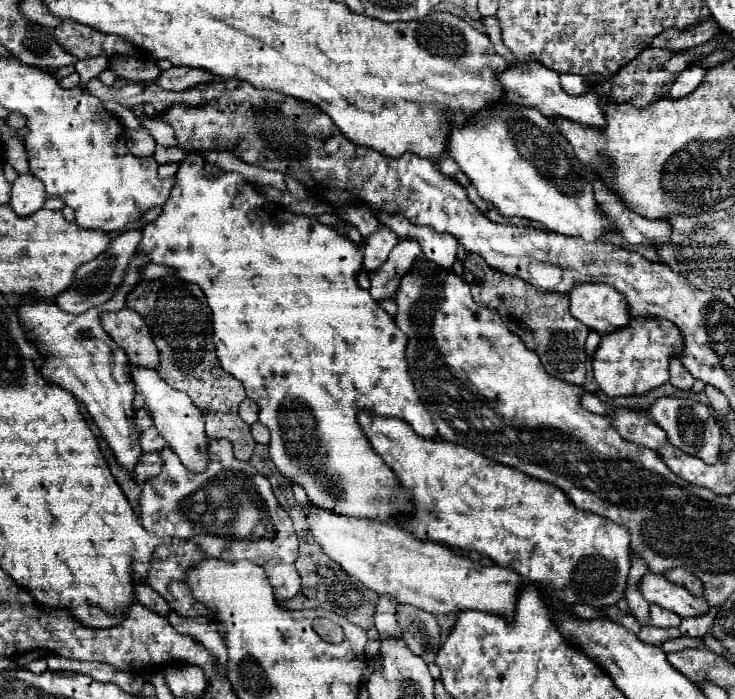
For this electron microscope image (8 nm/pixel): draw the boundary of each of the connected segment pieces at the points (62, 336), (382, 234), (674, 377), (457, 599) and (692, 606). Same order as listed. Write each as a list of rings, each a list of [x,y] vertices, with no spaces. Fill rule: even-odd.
[[[136,254],[126,272],[126,280],[124,280],[122,288],[112,296],[112,300],[108,300],[108,304],[104,304],[100,308],[88,310],[82,316],[66,314],[54,302],[42,302],[42,300],[24,304],[18,310],[20,322],[22,322],[28,338],[32,342],[36,342],[38,350],[46,356],[44,374],[54,384],[60,384],[62,388],[72,392],[88,408],[88,412],[94,418],[94,422],[98,424],[106,444],[114,450],[118,462],[124,468],[128,468],[130,474],[134,472],[134,466],[136,466],[138,458],[142,456],[142,448],[138,444],[140,432],[132,424],[132,416],[134,416],[132,400],[134,400],[136,392],[134,392],[132,380],[130,380],[128,358],[126,358],[124,350],[102,330],[98,316],[104,310],[124,308],[124,296],[140,280],[138,270],[144,264],[148,264],[148,260],[144,260],[144,256]]]
[[[386,226],[380,228],[378,232],[374,232],[372,236],[368,236],[368,238],[366,238],[366,244],[368,244],[368,246],[366,246],[366,252],[364,252],[364,268],[366,268],[368,272],[378,270],[378,268],[386,262],[390,250],[392,250],[398,242],[400,242],[400,238],[398,238],[392,230],[388,230]]]
[[[672,356],[670,358],[670,382],[676,386],[676,388],[682,388],[682,390],[690,390],[692,388],[692,374],[684,368],[684,364],[680,362],[680,358]]]
[[[308,504],[304,508],[310,534],[324,552],[350,576],[358,578],[376,594],[394,596],[402,604],[416,606],[432,614],[450,614],[460,610],[484,610],[512,616],[518,588],[524,580],[510,568],[480,566],[468,556],[460,556],[446,546],[414,540],[402,528],[372,518],[338,514],[334,510]]]
[[[644,574],[638,582],[638,590],[644,600],[648,600],[650,604],[658,604],[670,612],[676,612],[680,618],[700,616],[710,608],[704,598],[696,600],[696,596],[686,592],[686,588],[668,582],[662,574]]]

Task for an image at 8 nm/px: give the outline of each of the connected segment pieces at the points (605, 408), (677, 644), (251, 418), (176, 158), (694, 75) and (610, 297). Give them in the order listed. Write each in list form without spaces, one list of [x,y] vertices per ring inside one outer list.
[[[584,394],[582,404],[584,404],[584,408],[588,408],[590,412],[596,412],[596,414],[610,414],[610,412],[614,412],[614,410],[616,410],[614,406],[610,406],[610,404],[602,402],[596,394]]]
[[[680,636],[680,638],[674,638],[670,642],[664,644],[664,652],[672,652],[672,650],[682,650],[682,648],[698,648],[698,646],[704,646],[704,640],[702,638],[686,638],[686,636]]]
[[[244,398],[242,404],[240,404],[240,418],[246,422],[246,424],[254,424],[258,420],[258,404],[250,398]]]
[[[156,146],[156,152],[154,152],[154,160],[158,164],[166,164],[166,162],[180,162],[184,156],[188,154],[188,150],[182,150],[182,148],[164,148],[164,146]]]
[[[692,64],[692,68],[686,68],[686,70],[676,78],[676,84],[672,84],[672,88],[668,90],[668,96],[680,98],[680,96],[690,94],[690,92],[704,80],[706,74],[708,74],[708,68],[706,68],[706,66],[702,66],[702,64]]]
[[[580,282],[568,296],[572,316],[598,334],[614,332],[614,328],[620,328],[630,320],[626,300],[608,284]]]

